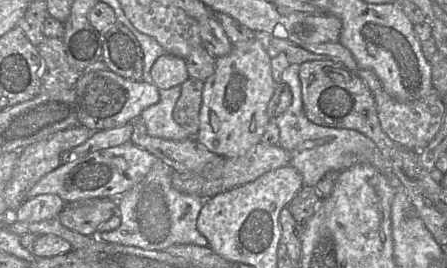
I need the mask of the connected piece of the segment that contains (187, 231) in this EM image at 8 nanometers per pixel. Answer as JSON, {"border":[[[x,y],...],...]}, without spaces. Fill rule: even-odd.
{"border":[[[158,159],[148,174],[116,201],[117,213],[121,218],[119,227],[107,232],[97,231],[97,238],[108,243],[158,251],[164,251],[174,244],[208,246],[207,239],[196,226],[206,199],[174,189],[171,183],[172,172],[172,168]]]}

